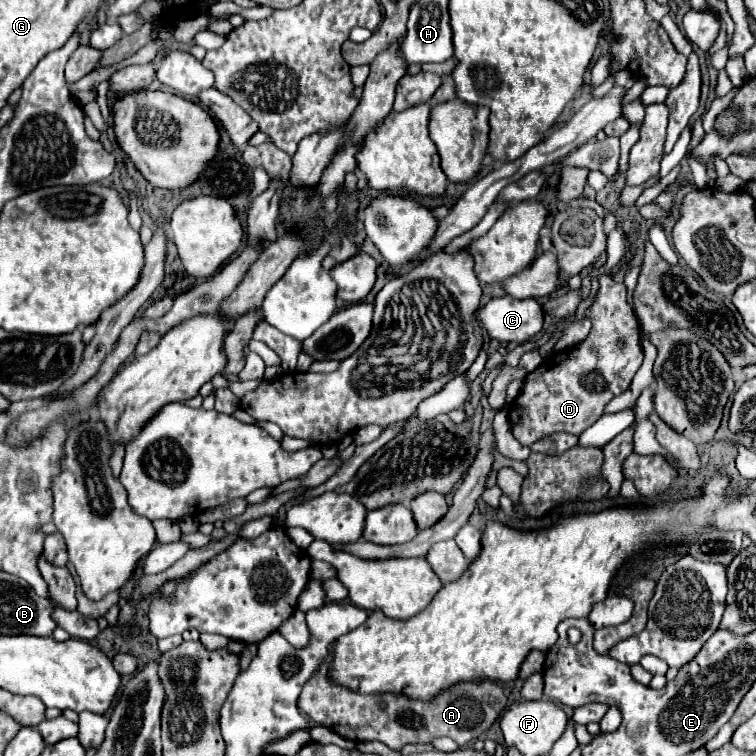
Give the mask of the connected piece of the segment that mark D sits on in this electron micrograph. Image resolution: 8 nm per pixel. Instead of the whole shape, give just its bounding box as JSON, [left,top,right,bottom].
[510,276,644,444]

